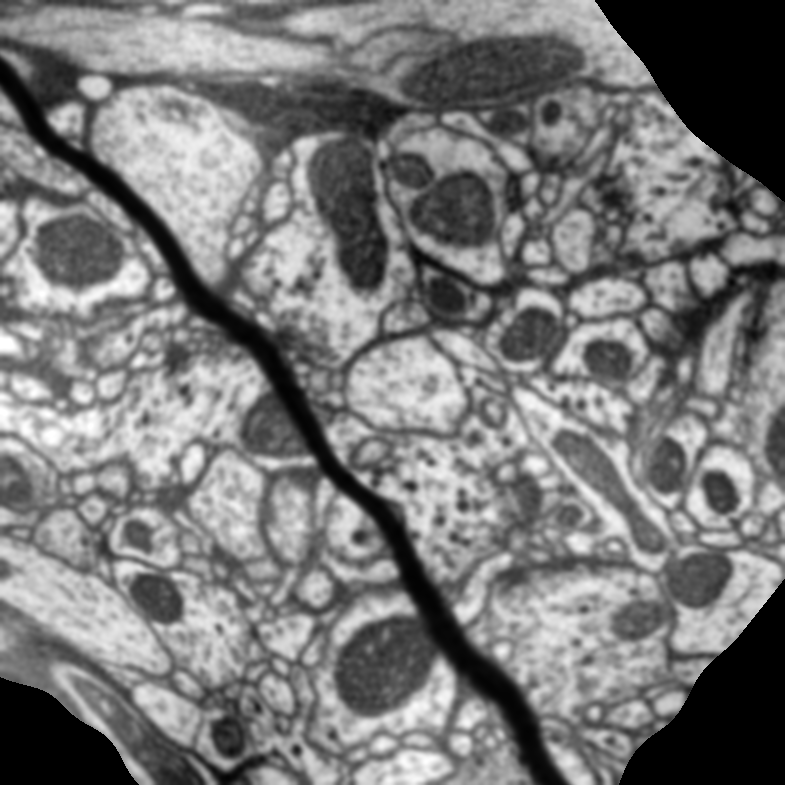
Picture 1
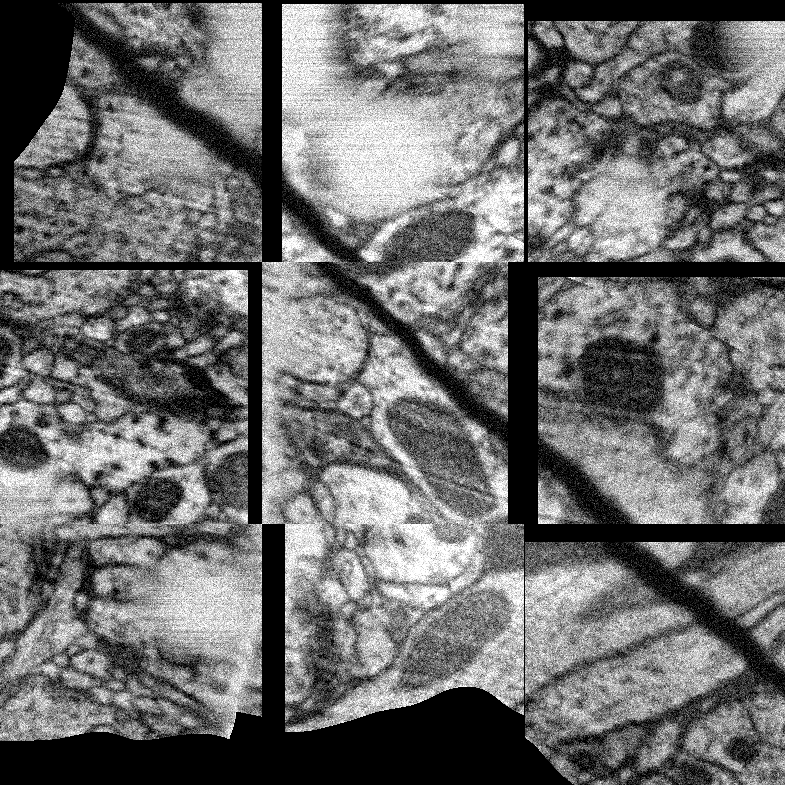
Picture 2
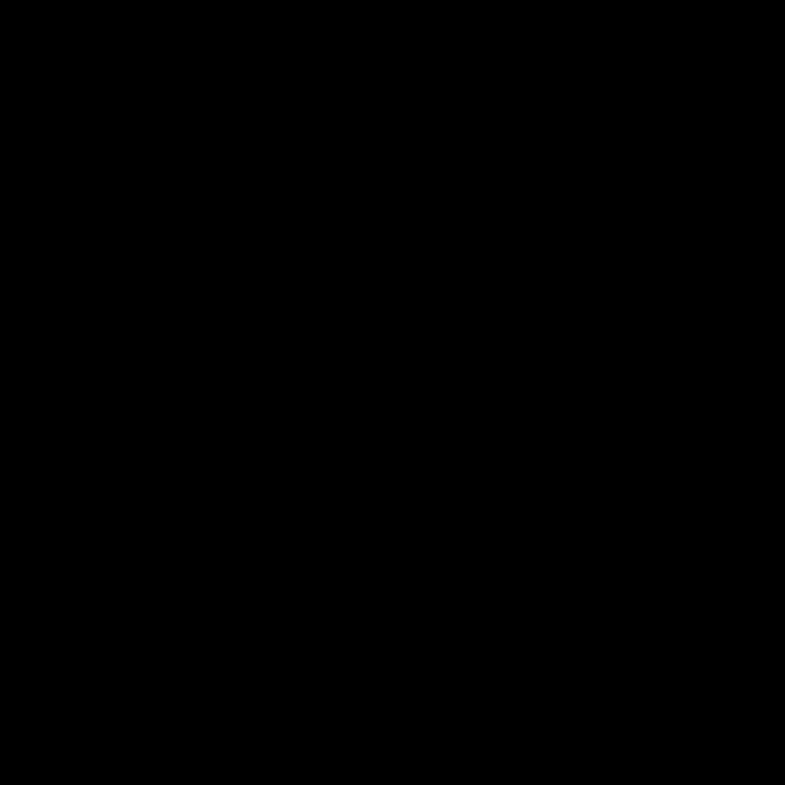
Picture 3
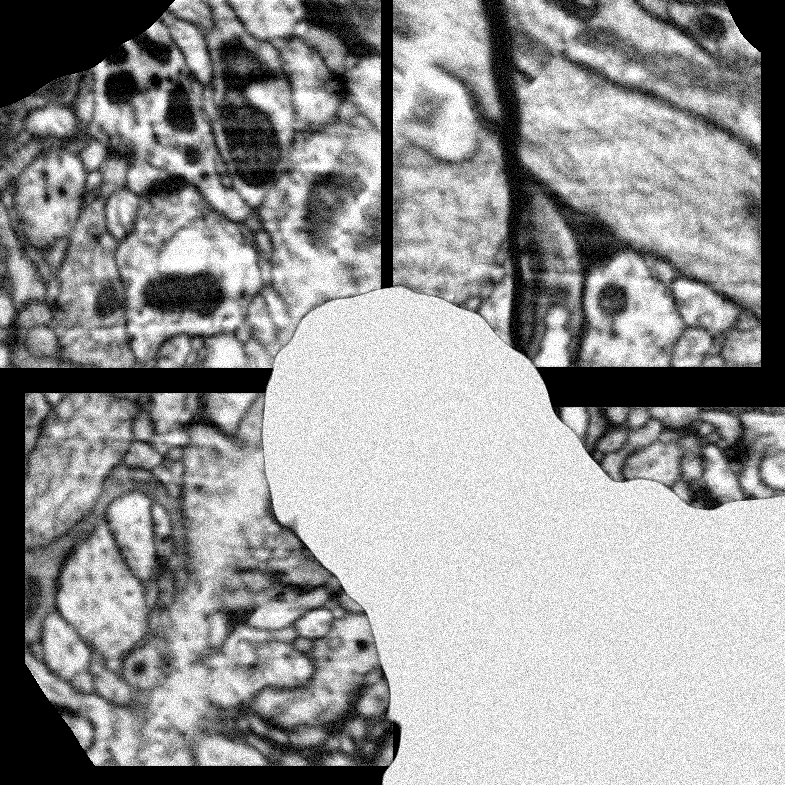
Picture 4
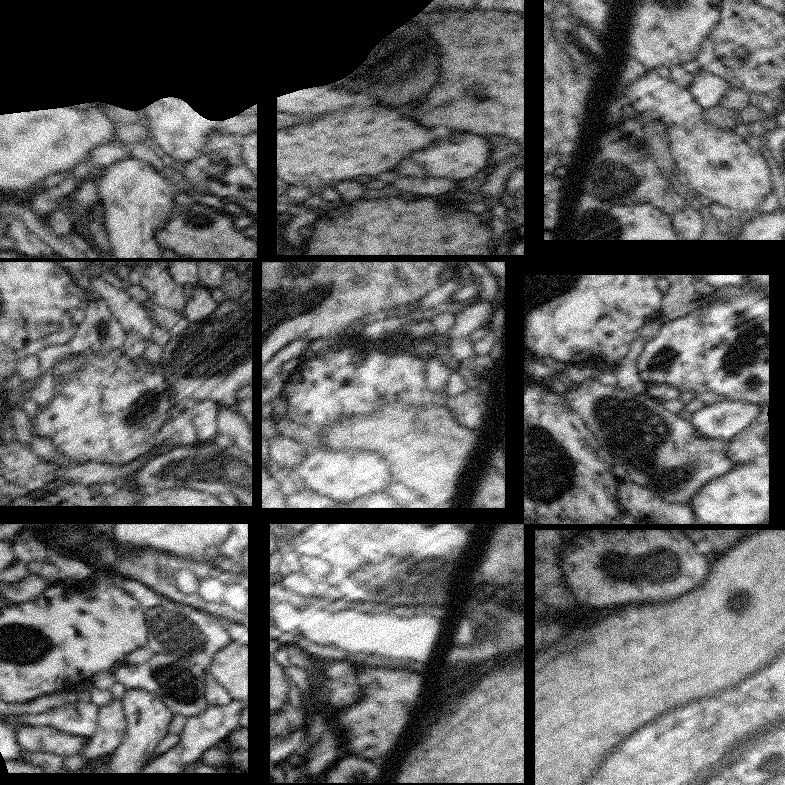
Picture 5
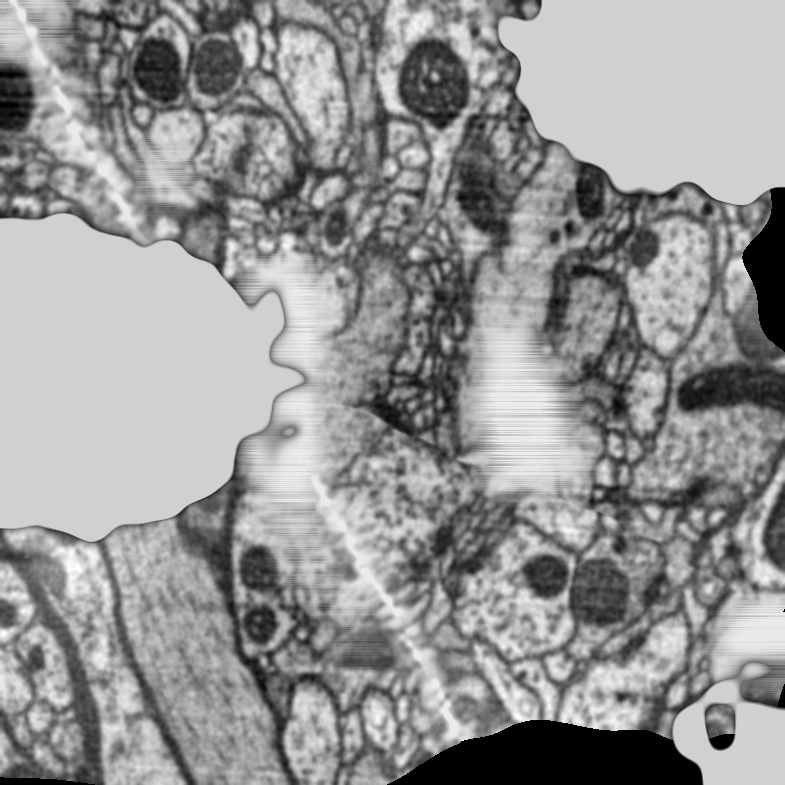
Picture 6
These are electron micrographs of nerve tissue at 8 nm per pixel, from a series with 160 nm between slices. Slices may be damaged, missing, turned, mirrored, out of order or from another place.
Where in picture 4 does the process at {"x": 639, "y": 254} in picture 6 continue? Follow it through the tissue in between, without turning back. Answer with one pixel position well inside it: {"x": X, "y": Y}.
{"x": 98, "y": 593}

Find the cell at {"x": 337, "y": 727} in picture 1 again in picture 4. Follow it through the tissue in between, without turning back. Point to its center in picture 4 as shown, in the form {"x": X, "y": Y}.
{"x": 355, "y": 645}

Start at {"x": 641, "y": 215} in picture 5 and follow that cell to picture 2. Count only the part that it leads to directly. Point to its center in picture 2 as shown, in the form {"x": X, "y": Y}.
{"x": 636, "y": 222}

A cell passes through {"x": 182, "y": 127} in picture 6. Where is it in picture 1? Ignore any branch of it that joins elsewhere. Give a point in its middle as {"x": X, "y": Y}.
{"x": 573, "y": 234}

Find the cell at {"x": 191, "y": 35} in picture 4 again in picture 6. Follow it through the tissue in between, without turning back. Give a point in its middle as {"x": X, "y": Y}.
{"x": 380, "y": 727}

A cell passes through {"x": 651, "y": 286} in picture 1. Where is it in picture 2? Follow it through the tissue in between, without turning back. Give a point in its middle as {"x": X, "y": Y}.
{"x": 128, "y": 551}

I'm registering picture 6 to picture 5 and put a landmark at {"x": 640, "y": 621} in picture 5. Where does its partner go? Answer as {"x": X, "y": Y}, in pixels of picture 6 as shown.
{"x": 199, "y": 578}

